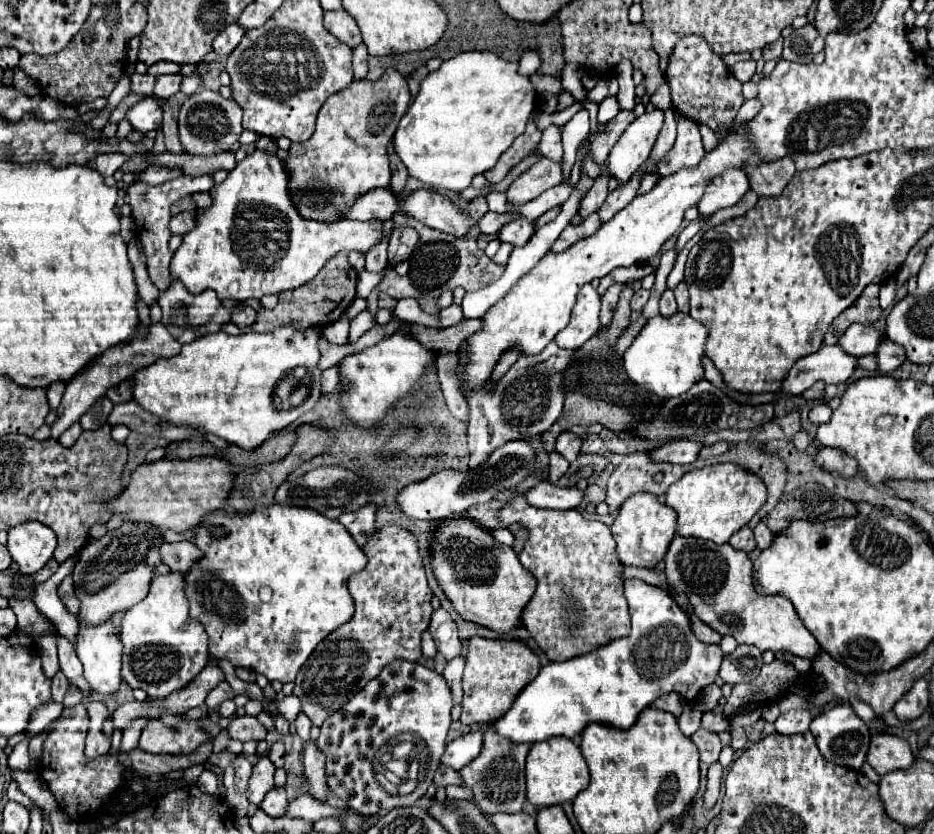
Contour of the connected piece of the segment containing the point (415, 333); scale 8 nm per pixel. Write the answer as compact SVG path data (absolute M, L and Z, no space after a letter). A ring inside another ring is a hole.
M462 319L458 325L452 325L448 329L434 329L420 323L406 323L410 335L426 349L430 351L456 351L472 331L478 331L478 325L482 325L480 319Z

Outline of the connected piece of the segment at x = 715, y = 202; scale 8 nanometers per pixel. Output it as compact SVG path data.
M728 169L722 175L716 175L708 181L706 191L696 207L702 217L708 217L716 213L718 209L736 205L742 199L742 195L748 191L748 187L750 185L744 171Z

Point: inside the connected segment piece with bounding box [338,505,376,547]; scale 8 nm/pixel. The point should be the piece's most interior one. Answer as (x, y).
(360, 523)

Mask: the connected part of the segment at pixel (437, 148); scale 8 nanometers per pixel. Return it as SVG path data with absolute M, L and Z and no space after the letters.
M490 51L456 55L420 83L418 97L396 129L396 153L410 177L440 191L464 191L474 175L492 169L514 139L524 133L536 97L530 77L518 73L518 63Z

